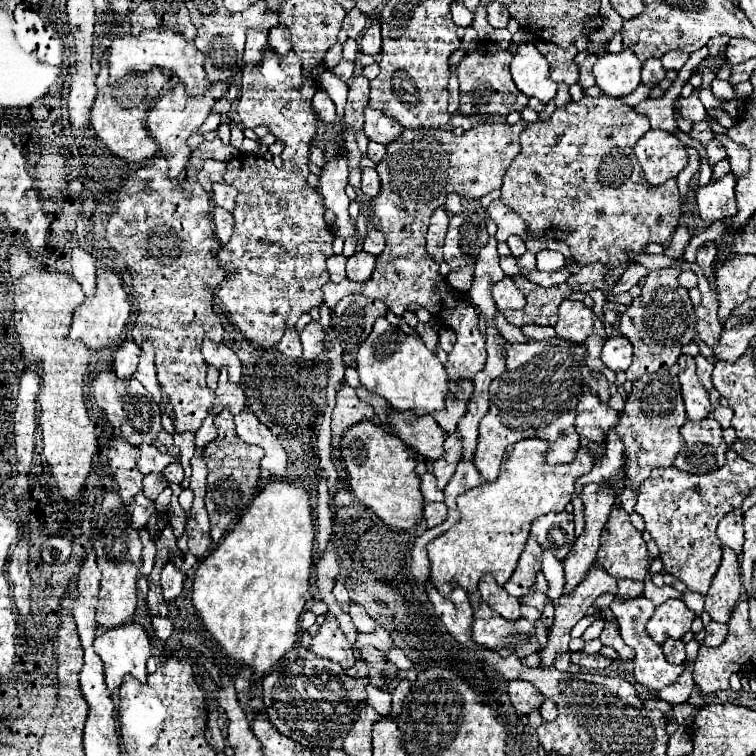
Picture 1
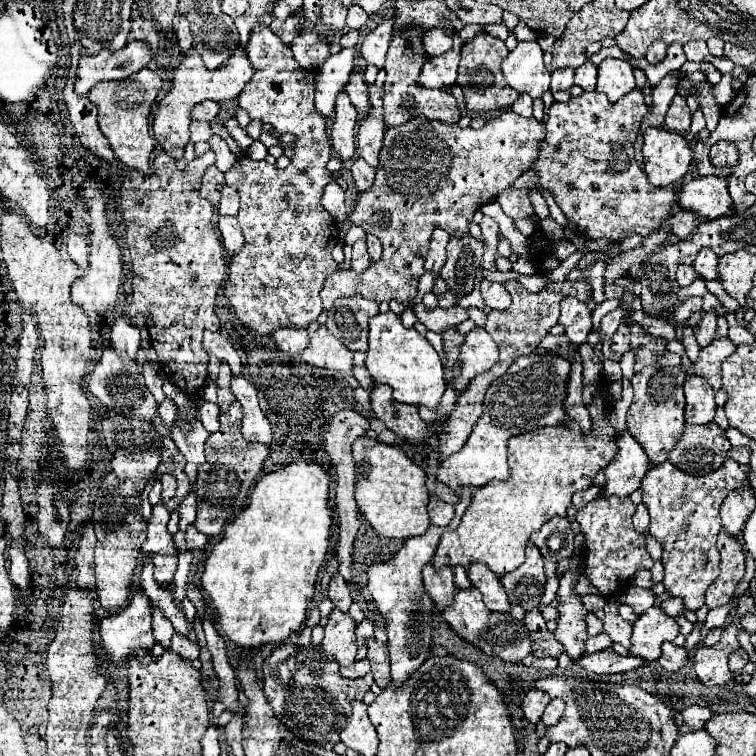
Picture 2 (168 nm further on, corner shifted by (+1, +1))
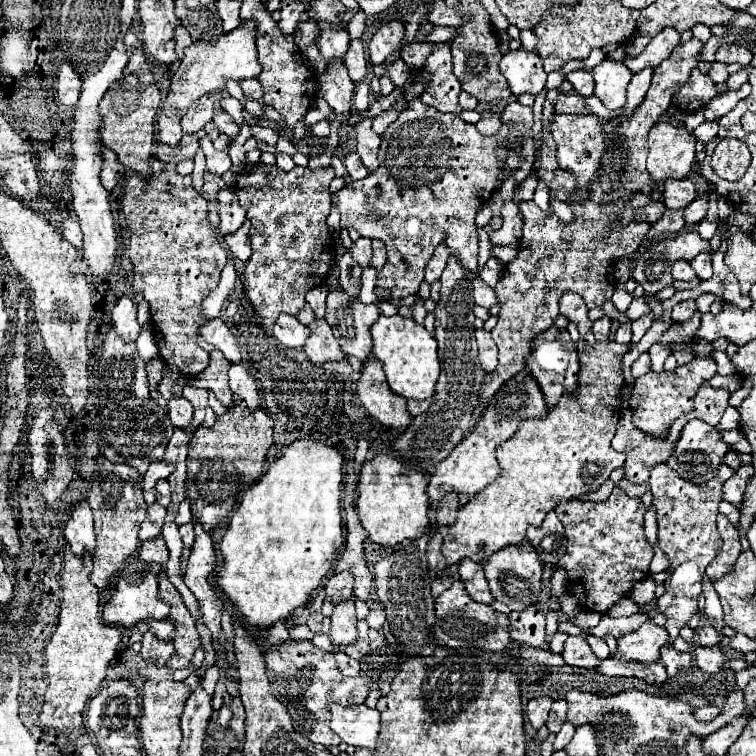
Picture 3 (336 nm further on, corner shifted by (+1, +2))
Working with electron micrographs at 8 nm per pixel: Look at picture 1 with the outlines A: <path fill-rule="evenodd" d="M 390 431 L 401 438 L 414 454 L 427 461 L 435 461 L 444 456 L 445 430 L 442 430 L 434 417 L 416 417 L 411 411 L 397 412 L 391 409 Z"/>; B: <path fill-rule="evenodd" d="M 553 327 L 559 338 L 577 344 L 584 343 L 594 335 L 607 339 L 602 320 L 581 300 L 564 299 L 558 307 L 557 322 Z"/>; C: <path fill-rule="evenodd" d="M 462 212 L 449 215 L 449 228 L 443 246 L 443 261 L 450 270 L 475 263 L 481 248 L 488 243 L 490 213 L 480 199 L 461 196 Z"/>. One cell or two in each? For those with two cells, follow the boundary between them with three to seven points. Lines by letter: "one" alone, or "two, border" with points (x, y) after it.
A: one
B: one
C: one

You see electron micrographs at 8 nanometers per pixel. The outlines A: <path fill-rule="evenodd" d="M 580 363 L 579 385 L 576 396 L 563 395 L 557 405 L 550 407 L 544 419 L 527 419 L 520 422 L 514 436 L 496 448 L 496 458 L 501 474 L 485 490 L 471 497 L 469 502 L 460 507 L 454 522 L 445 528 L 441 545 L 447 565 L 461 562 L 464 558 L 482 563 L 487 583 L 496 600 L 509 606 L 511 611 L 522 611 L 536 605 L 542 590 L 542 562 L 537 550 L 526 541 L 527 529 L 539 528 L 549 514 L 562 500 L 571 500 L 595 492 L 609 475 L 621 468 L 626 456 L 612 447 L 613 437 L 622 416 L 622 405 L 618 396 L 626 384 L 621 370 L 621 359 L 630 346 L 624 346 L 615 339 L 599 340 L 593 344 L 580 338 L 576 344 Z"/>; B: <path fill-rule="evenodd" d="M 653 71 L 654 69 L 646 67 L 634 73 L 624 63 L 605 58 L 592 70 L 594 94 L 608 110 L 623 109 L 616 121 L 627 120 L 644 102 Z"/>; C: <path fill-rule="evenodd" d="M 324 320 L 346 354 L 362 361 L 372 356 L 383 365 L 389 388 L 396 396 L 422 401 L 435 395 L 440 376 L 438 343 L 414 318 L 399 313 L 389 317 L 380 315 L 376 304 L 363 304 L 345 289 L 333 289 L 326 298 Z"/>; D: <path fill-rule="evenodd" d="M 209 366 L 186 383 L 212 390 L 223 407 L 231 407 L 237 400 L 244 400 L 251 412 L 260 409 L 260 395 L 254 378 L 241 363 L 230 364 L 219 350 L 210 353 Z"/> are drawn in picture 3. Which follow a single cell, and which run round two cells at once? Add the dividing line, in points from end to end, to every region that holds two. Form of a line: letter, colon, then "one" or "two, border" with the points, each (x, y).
A: two, border (525, 540), (520, 546), (507, 545), (491, 553), (482, 563)
B: two, border (634, 73), (627, 84), (623, 108)
C: two, border (380, 315), (369, 329), (371, 355)
D: two, border (230, 364), (227, 371), (227, 382), (235, 398)

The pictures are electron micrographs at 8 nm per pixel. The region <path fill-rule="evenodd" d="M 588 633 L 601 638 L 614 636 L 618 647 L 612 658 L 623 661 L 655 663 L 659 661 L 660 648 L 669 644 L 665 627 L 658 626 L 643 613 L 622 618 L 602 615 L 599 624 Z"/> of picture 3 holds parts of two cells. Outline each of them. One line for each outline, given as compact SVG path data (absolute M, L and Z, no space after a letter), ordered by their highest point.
M643 613L622 616L622 618L613 618L611 616L602 615L599 624L588 630L588 633L601 638L611 635L614 636L615 639L618 639L622 638L624 634L639 629L647 619L648 615Z
M647 619L639 629L617 639L617 651L612 654L612 658L652 664L659 661L660 648L668 644L665 627L658 626L652 619Z

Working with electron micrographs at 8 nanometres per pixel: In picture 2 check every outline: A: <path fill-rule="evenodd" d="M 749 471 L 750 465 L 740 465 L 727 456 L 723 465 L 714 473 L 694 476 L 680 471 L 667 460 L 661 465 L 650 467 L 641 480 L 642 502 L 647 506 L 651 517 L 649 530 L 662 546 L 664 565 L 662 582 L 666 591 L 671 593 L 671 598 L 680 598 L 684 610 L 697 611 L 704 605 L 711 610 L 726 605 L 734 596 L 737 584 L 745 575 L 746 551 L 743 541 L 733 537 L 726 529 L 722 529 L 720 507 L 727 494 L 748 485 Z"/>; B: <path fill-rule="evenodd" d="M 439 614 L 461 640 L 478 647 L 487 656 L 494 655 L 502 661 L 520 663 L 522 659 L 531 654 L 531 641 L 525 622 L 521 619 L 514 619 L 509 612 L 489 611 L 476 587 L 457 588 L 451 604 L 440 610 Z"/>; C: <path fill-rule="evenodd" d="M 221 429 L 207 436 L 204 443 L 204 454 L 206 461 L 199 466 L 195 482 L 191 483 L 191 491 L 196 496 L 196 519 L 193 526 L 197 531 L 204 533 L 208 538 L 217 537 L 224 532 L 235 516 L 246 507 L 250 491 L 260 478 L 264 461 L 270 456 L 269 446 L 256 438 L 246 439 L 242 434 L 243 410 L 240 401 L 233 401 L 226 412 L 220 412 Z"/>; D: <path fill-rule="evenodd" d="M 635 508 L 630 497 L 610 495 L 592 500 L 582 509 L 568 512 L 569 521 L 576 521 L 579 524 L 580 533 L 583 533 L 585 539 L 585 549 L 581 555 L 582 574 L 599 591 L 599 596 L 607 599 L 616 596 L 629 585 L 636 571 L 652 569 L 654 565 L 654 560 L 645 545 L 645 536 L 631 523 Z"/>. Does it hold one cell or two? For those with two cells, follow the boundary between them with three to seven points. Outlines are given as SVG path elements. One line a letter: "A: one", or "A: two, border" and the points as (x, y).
A: two, border (721, 527), (715, 544), (719, 554), (719, 571), (704, 592), (705, 604)
B: one
C: one
D: one

